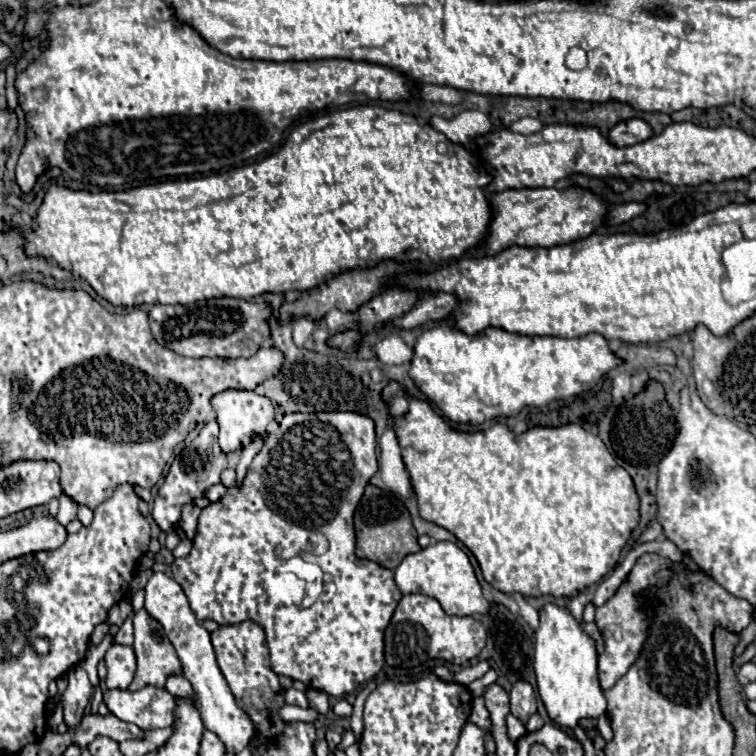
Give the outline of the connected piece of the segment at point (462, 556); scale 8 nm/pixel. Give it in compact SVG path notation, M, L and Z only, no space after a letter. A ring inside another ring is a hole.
M432 543L418 553L410 553L394 571L396 585L402 593L422 593L434 597L448 615L484 615L490 603L482 597L480 583L468 561L468 555L454 543Z

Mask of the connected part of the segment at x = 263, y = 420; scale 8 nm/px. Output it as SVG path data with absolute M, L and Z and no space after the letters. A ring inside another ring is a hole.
M228 389L222 391L220 395L212 397L212 405L218 413L218 425L220 425L220 449L224 453L234 453L244 449L252 439L258 435L266 435L268 423L274 419L274 407L268 397L258 395L256 391L236 391Z

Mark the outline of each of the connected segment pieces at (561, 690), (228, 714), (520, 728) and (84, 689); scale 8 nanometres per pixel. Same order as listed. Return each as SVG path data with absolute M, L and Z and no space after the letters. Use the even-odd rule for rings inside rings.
M554 603L540 609L540 625L534 633L534 671L538 693L554 723L562 729L572 729L582 717L600 717L606 713L606 699L596 673L596 641L582 629L572 613Z
M154 573L144 587L144 595L146 595L144 609L150 613L150 617L154 617L164 627L170 643L174 645L182 661L184 677L192 683L196 691L196 701L198 701L196 705L198 705L198 711L202 715L206 729L210 729L212 733L216 733L222 739L222 743L226 745L226 751L230 753L242 751L248 745L248 741L252 739L252 735L256 733L256 723L234 701L234 695L216 663L210 635L202 625L198 625L196 617L192 615L192 609L188 605L188 599L182 587L170 575Z
M512 713L508 714L508 735L510 735L510 739L512 741L516 741L516 739L520 739L520 735L524 735L524 731L526 731L526 725L518 719L518 717L514 717Z
M76 665L68 671L68 689L64 691L64 721L68 727L76 727L88 707L88 701L90 701L90 695L92 695L92 683L88 681L88 673Z

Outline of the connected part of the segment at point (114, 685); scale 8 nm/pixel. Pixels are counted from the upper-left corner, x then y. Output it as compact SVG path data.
M112 643L104 655L104 663L108 667L106 687L108 689L128 689L136 671L136 657L130 645Z

